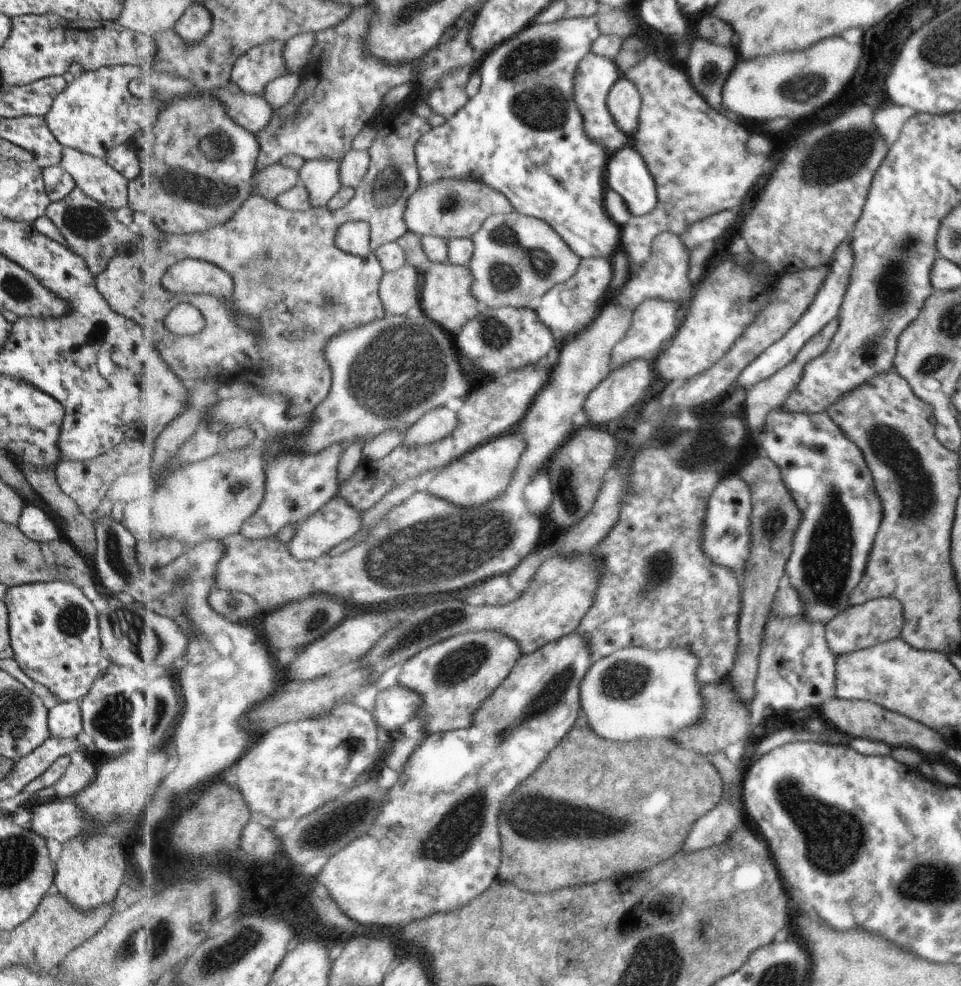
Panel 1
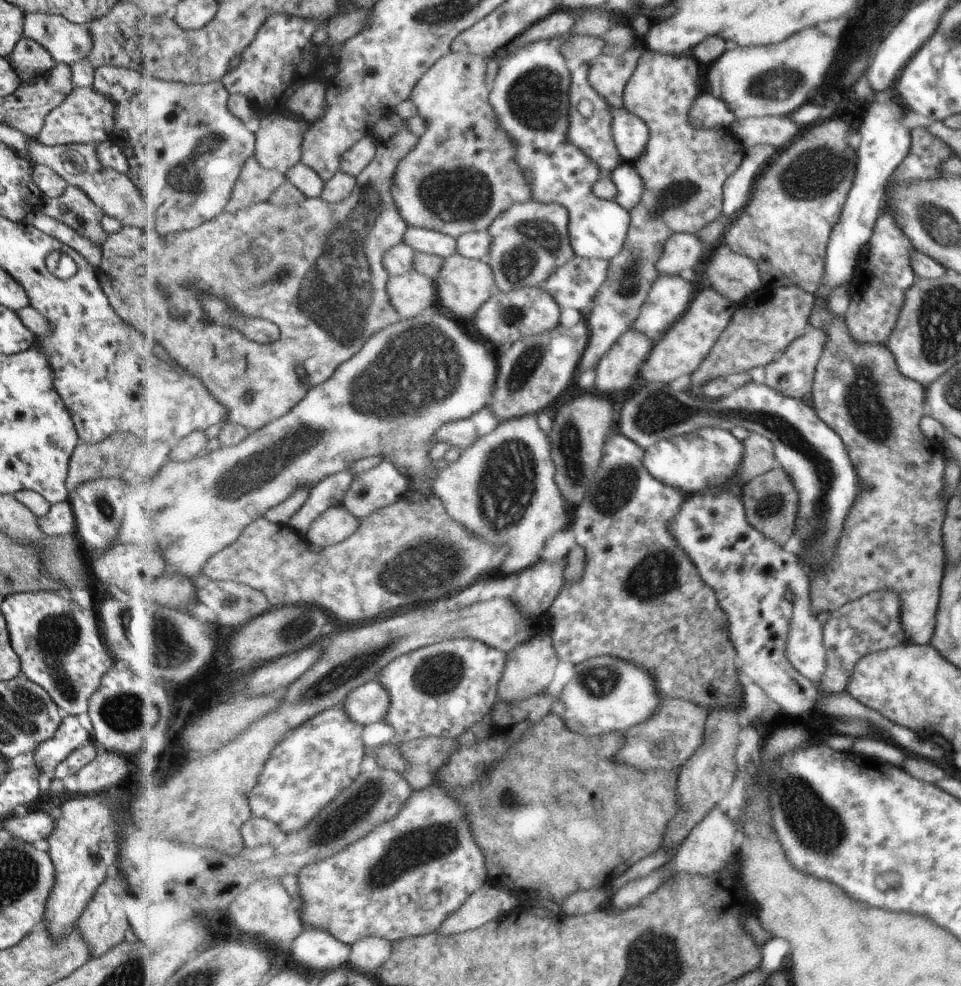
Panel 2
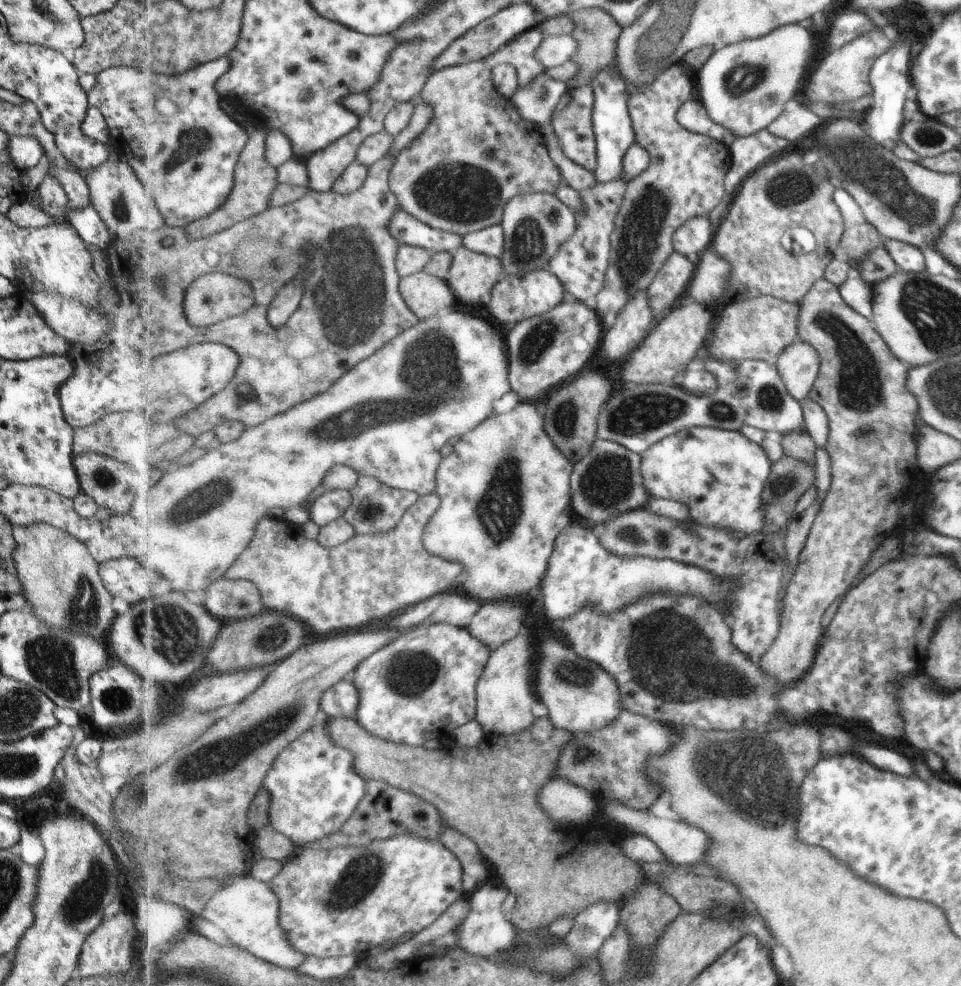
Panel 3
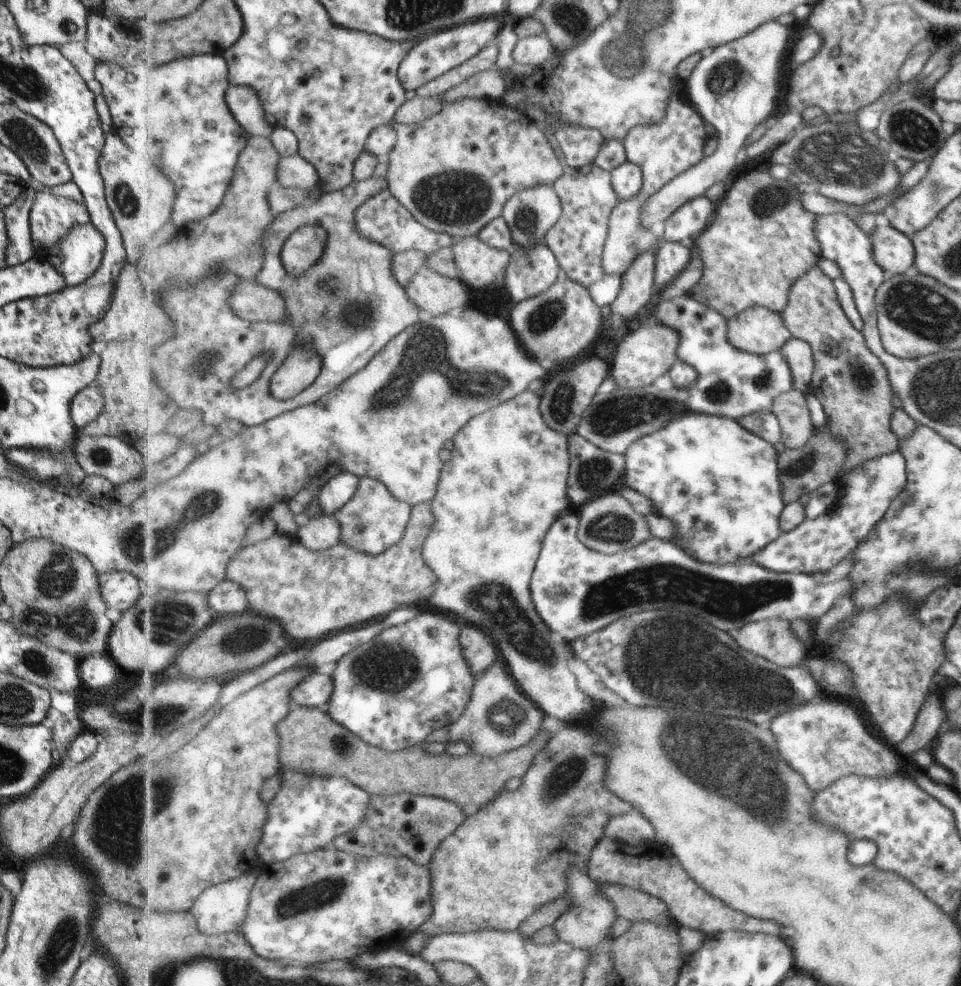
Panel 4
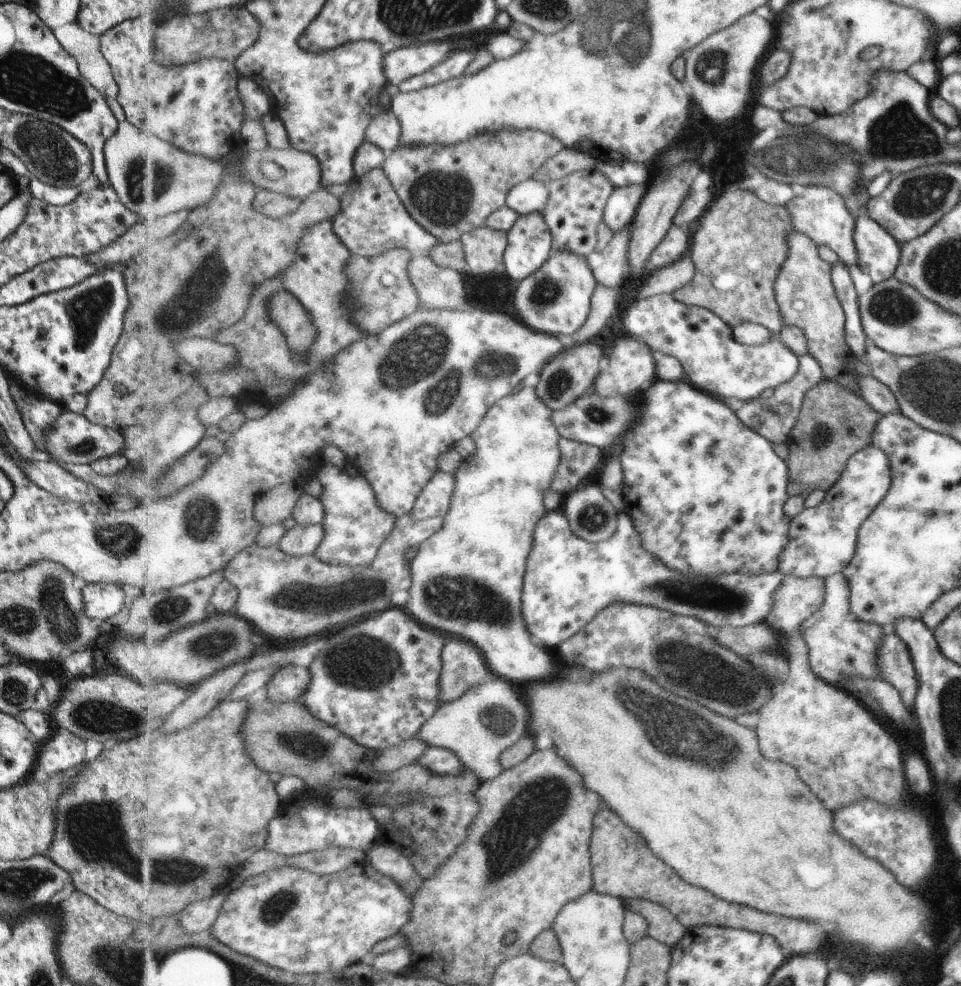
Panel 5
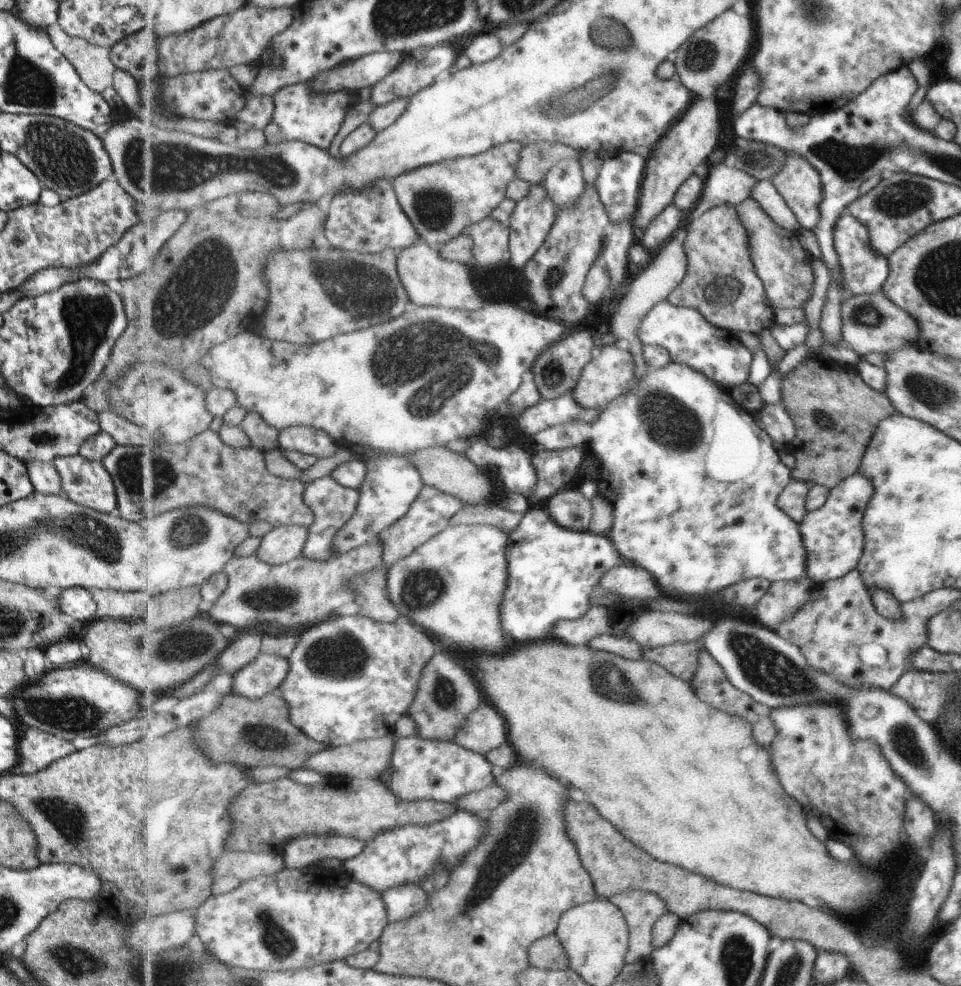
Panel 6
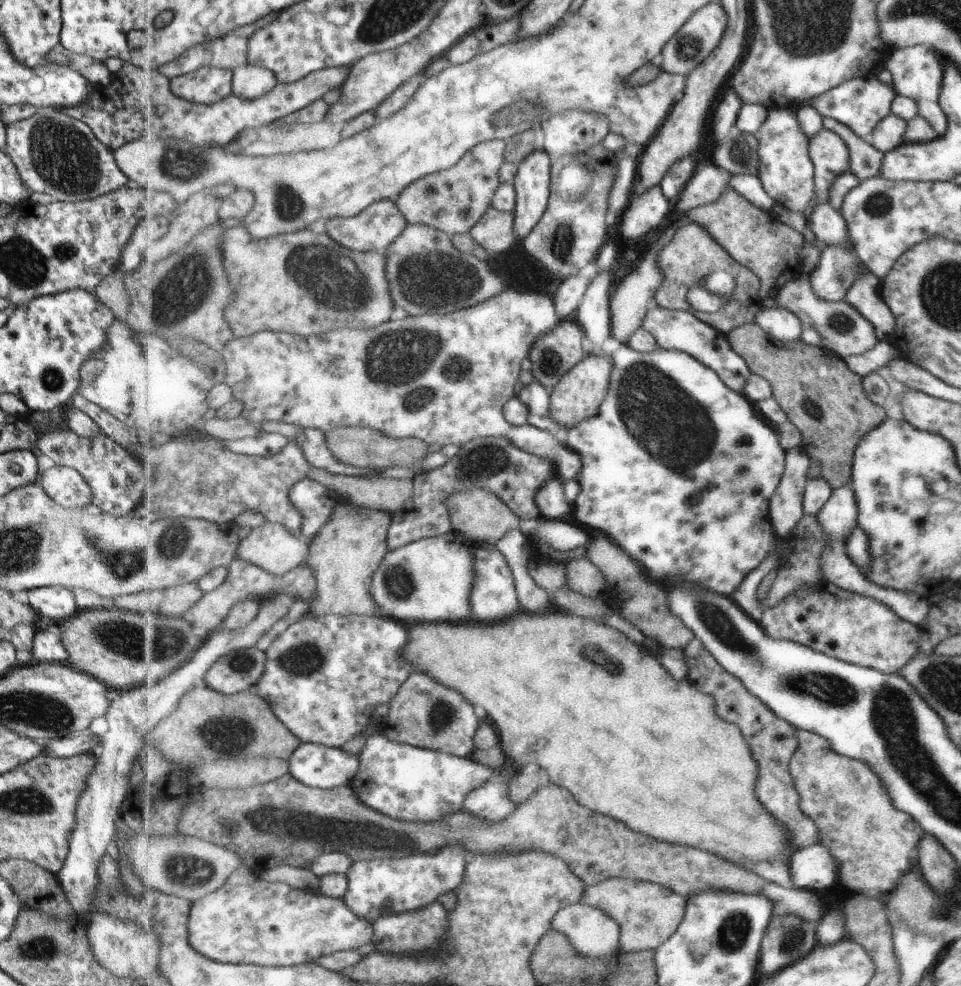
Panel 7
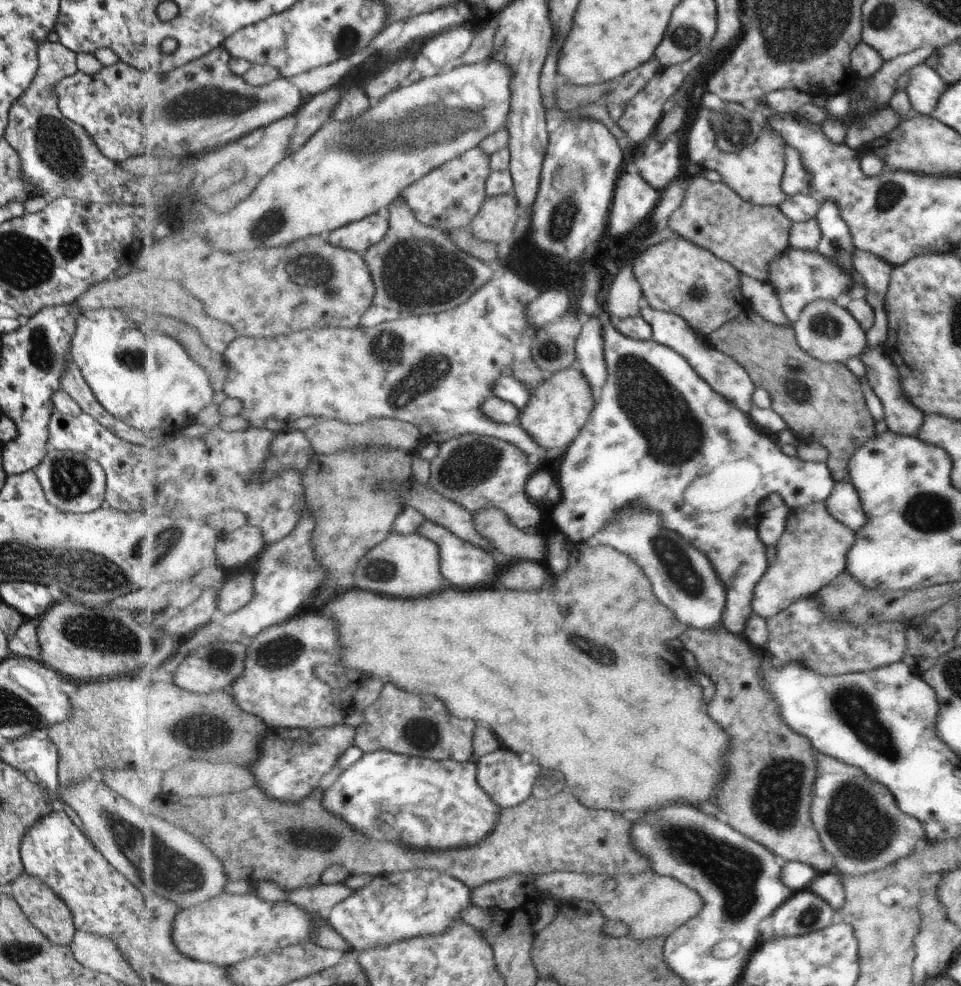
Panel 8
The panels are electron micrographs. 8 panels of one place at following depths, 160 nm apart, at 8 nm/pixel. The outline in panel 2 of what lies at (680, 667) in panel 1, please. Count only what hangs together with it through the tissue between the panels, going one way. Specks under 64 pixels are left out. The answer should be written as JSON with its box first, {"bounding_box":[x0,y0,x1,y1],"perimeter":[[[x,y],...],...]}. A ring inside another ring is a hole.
{"bounding_box":[559,656,665,735],"perimeter":[[[600,656],[575,665],[579,679],[569,681],[559,695],[564,706],[561,718],[573,732],[581,735],[623,734],[631,728],[645,723],[658,714],[658,708],[665,703],[665,698],[657,698],[653,678],[649,672],[641,670],[617,657]]]}

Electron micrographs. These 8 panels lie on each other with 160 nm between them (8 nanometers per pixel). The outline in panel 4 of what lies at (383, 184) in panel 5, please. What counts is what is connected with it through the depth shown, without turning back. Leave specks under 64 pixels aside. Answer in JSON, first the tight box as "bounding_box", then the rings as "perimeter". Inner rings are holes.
{"bounding_box":[356,189,455,256],"perimeter":[[[387,189],[367,200],[357,212],[356,228],[363,236],[388,248],[391,254],[417,249],[428,256],[455,243],[449,233],[435,232],[424,227]]]}

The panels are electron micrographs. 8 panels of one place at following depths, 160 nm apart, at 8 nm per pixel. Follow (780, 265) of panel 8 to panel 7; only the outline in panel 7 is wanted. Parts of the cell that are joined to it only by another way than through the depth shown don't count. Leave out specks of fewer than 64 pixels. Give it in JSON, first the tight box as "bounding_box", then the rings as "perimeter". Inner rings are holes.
{"bounding_box":[755,305,804,342],"perimeter":[[[781,305],[772,309],[764,308],[758,314],[755,322],[759,323],[771,336],[783,342],[799,340],[801,329],[804,327],[792,310]]]}

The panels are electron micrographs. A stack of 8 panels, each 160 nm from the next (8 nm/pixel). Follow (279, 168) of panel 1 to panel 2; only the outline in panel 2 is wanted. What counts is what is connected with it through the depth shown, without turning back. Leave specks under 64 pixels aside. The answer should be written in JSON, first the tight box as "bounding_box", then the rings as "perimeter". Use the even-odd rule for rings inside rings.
{"bounding_box":[225,156,287,213],"perimeter":[[[251,156],[239,174],[239,180],[233,188],[229,206],[225,212],[234,213],[241,209],[269,201],[271,195],[287,180],[285,174],[277,170],[266,169]]]}

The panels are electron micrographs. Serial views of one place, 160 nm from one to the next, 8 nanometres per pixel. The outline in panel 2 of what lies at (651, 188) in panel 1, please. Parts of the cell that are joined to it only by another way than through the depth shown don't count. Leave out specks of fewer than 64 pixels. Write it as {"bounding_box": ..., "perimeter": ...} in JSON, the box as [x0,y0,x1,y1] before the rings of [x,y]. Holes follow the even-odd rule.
{"bounding_box":[609,161,646,212],"perimeter":[[[623,161],[609,174],[618,190],[614,200],[630,212],[641,202],[642,196],[646,194],[644,179],[637,172],[633,162]]]}

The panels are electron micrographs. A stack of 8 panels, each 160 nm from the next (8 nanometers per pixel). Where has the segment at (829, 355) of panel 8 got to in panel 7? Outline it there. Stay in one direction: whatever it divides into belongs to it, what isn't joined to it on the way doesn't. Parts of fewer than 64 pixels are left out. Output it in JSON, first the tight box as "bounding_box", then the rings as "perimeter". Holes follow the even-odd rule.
{"bounding_box":[777,272,877,359],"perimeter":[[[802,272],[796,279],[788,281],[777,297],[778,305],[792,310],[801,320],[803,326],[811,326],[822,339],[822,348],[832,352],[837,359],[858,355],[869,351],[877,343],[875,328],[858,310],[845,301],[830,301],[818,297],[810,283],[809,274]]]}

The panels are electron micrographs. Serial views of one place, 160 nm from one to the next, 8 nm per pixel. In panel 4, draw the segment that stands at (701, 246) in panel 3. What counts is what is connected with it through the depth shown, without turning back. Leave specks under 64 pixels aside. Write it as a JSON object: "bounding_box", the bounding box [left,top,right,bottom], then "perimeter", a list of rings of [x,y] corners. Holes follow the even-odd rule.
{"bounding_box":[663,195,717,250],"perimeter":[[[705,195],[687,201],[665,222],[663,228],[665,241],[682,242],[694,250],[697,239],[709,227],[711,214],[716,212],[716,209],[717,204]]]}

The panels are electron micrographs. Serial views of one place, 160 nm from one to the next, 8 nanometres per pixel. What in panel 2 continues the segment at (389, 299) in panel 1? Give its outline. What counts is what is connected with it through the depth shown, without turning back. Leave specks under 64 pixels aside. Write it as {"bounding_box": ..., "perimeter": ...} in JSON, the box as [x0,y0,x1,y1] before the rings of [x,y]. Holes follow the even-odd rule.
{"bounding_box":[388,269,438,322],"perimeter":[[[415,269],[415,274],[412,271],[408,274],[390,276],[388,294],[401,322],[430,312],[437,302],[438,287],[433,279],[427,278],[425,274],[417,274]],[[417,280],[427,280],[427,282],[417,282]]]}

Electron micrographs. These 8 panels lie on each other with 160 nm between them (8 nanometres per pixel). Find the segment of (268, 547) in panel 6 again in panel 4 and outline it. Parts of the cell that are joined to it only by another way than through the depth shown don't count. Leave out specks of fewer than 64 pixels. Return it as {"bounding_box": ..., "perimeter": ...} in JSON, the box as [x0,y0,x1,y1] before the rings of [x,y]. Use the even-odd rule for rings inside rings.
{"bounding_box":[294,515,342,551],"perimeter":[[[323,515],[299,526],[294,536],[309,549],[326,551],[341,544],[342,526],[335,517]]]}

